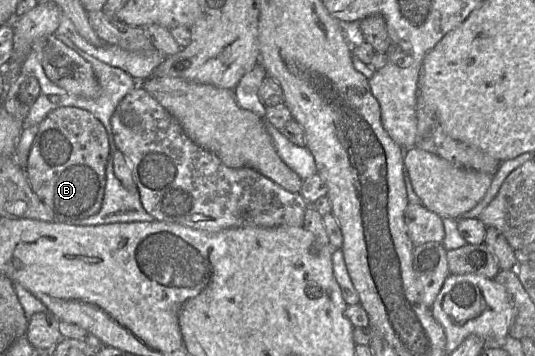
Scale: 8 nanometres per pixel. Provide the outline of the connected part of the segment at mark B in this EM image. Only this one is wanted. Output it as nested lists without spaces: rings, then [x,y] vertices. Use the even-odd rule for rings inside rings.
[[[60,106],[38,125],[26,175],[33,192],[52,210],[54,221],[78,224],[102,206],[110,156],[106,129],[94,115],[82,108]]]

